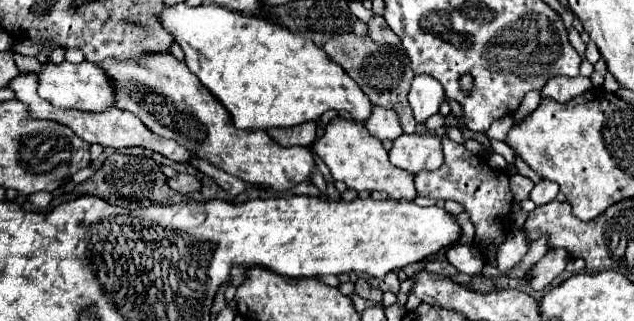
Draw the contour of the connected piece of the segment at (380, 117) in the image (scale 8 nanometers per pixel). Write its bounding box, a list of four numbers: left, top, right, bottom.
[365,107,403,141]

